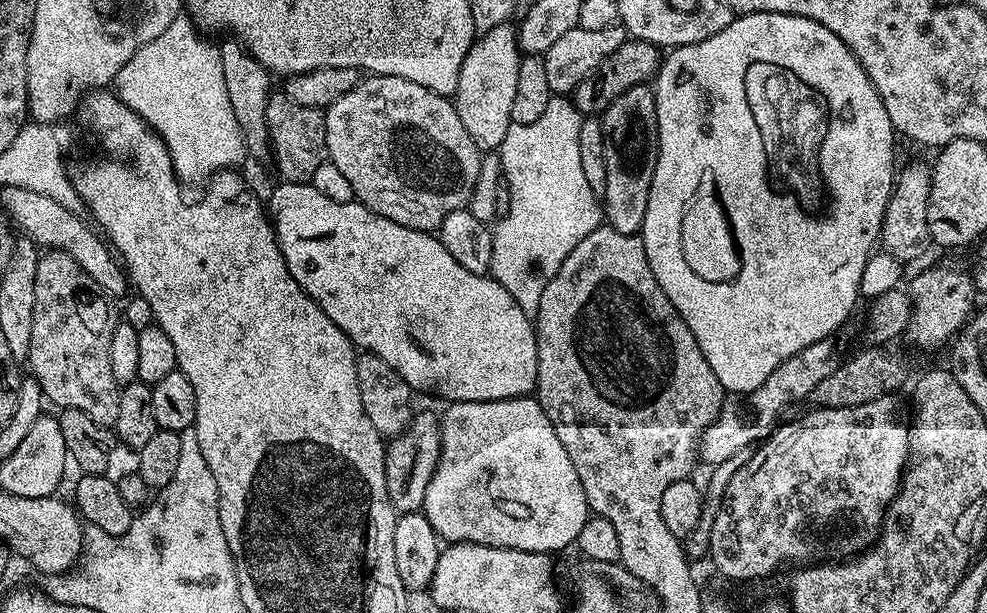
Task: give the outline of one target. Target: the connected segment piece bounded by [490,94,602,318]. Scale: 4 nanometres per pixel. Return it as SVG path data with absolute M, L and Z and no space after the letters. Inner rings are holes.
M553 94L545 112L529 124L514 124L506 131L505 140L498 149L503 168L503 179L508 181L510 190L510 208L505 216L499 217L492 228L492 266L490 275L499 282L522 306L530 318L538 314L538 302L542 302L542 290L558 274L558 266L590 234L602 224L602 204L590 190L586 182L586 173L582 170L582 158L578 154L578 130L581 114L572 105L571 99L564 94Z

